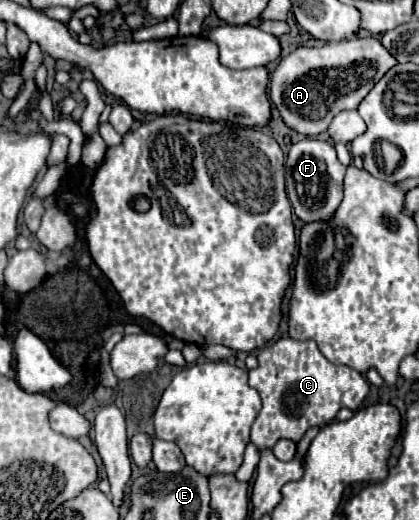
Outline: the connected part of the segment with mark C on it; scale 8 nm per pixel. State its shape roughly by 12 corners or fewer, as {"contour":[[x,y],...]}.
{"contour":[[313,340],[259,352],[249,386],[263,400],[259,452],[299,442],[369,392]]}

